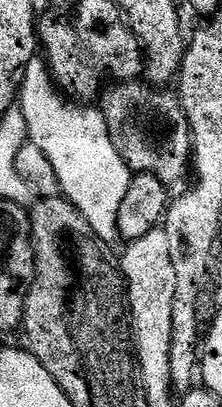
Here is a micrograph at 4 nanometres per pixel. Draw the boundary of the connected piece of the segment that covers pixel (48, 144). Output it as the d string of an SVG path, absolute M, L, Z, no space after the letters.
M43 62L29 63L18 96L18 109L24 114L28 130L27 142L35 145L50 161L59 194L82 212L102 241L116 245L122 239L118 213L134 172L122 161L118 149L114 149L102 112L95 108L83 111L80 107L83 106L69 101L57 90Z

